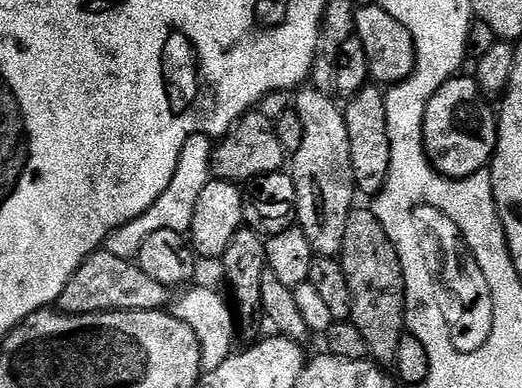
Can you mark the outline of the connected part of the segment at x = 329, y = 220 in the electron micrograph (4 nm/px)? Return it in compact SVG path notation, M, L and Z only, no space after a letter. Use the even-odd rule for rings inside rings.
M303 86L294 93L293 109L304 127L301 148L289 164L289 175L297 186L297 226L309 238L311 249L320 256L338 257L343 251L345 222L349 222L351 209L356 207L357 189L353 178L353 162L349 154L349 130L345 126L343 108L335 105L330 96L321 94L314 86Z

